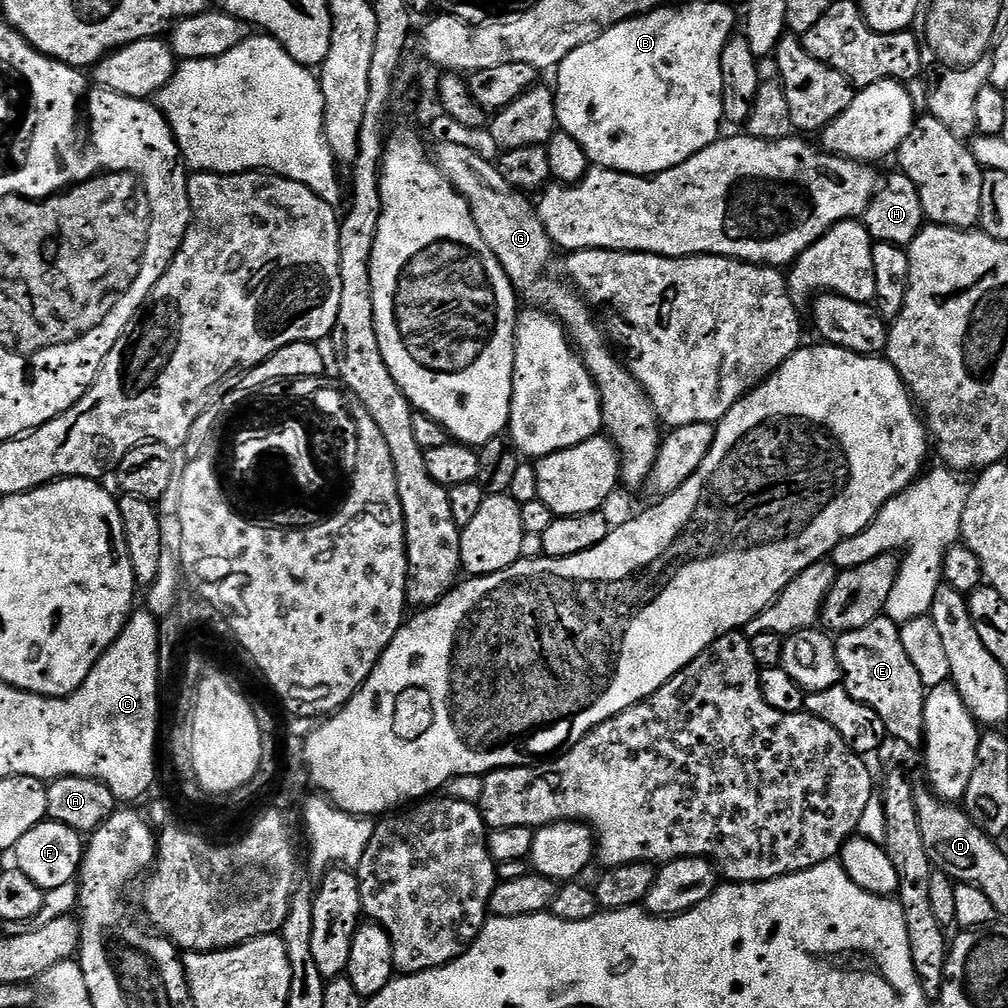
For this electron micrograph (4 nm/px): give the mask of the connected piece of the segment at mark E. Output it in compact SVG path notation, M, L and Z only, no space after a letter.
M882 615L862 626L862 630L839 633L835 641L842 683L850 698L873 708L878 718L882 718L893 741L901 740L919 749L924 742L926 689L922 678L918 678L918 670L910 663L910 657L902 647L900 625Z

